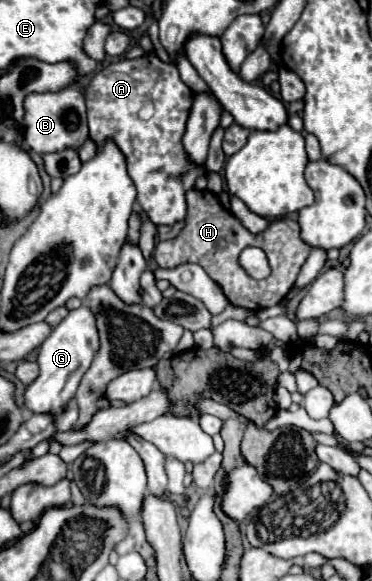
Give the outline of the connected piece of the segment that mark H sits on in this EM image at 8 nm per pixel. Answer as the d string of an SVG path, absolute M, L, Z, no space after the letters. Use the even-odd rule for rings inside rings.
M193 188L185 192L185 200L187 200L187 218L185 218L183 230L179 232L177 238L159 242L153 250L153 260L161 268L175 268L185 262L199 264L221 286L227 300L235 306L257 312L257 310L279 304L291 290L303 262L307 260L311 252L311 248L299 238L299 224L289 218L277 218L277 220L271 220L263 232L251 234L241 224L241 220L235 218L219 202L219 198L213 192ZM247 246L257 246L267 254L267 258L271 260L271 270L273 270L269 278L253 280L237 264L239 252Z

